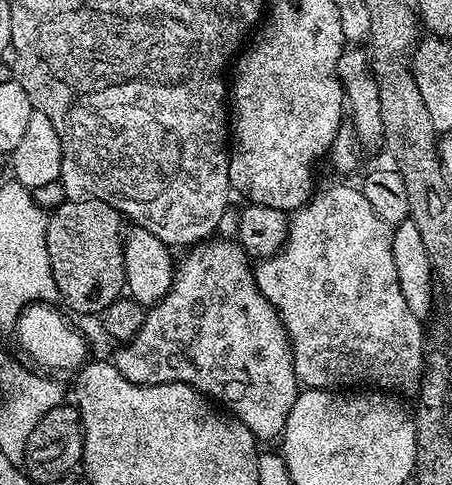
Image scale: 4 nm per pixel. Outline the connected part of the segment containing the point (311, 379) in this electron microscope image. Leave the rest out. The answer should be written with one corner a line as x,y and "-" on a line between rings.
335,184
324,192
316,191
311,199
297,211
290,213
291,225
287,240
277,254
273,254
268,260
258,261
254,265
255,281
265,298
269,298
271,305
277,310
282,318
287,331
287,337
291,340
291,353
293,354
293,366
304,389
325,388
339,390
343,384
355,384
351,386
370,386
375,390
390,390
395,394
403,392
414,393
418,389
423,378
423,344
422,323
416,321
414,314
403,307
403,295
401,286
397,282
397,270
393,266
393,238
391,237
392,225
386,224
377,214
373,214
373,206
365,199
365,194
358,188
350,188
347,184

